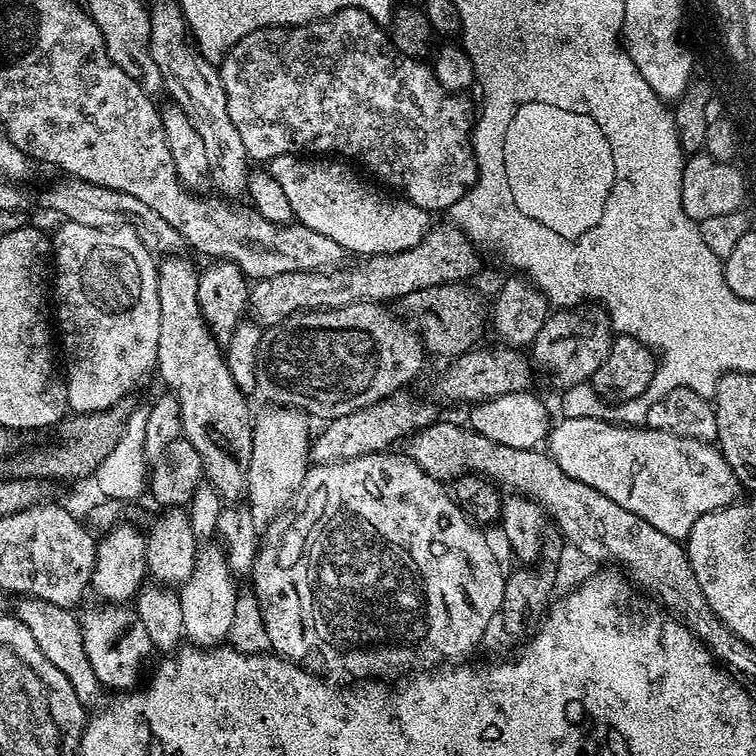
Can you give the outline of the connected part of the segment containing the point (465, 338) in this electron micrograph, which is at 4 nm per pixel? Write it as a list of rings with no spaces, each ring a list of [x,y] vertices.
[[[445,282],[433,288],[423,288],[399,297],[398,305],[413,320],[415,331],[424,344],[425,353],[455,358],[477,347],[480,335],[486,330],[484,300],[464,282]]]

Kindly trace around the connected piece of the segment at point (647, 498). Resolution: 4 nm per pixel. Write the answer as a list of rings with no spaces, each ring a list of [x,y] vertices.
[[[570,417],[561,419],[560,422],[561,424],[558,425],[557,423],[547,435],[546,451],[549,456],[554,458],[554,462],[558,462],[558,466],[562,466],[564,473],[578,482],[586,482],[586,486],[594,486],[594,490],[606,494],[606,498],[610,498],[610,502],[618,502],[618,506],[638,514],[638,518],[650,522],[650,526],[654,526],[654,530],[662,530],[662,534],[666,534],[671,540],[687,541],[694,522],[698,522],[698,518],[702,518],[702,514],[710,514],[714,510],[725,508],[728,504],[734,504],[741,495],[742,481],[739,476],[734,474],[734,470],[728,465],[726,458],[721,454],[719,447],[715,443],[680,436],[677,433],[667,432],[665,429],[654,429],[647,426],[625,426],[623,423],[611,423],[606,420],[596,420],[593,417]]]

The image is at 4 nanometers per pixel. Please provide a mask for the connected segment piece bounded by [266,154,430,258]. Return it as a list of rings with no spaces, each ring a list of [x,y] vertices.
[[[297,154],[294,156],[275,156],[273,160],[267,165],[266,171],[274,178],[274,182],[278,182],[278,186],[282,186],[282,194],[286,194],[286,202],[290,202],[292,207],[293,217],[299,223],[304,224],[310,230],[316,230],[318,234],[326,234],[330,238],[334,238],[334,242],[338,242],[338,246],[342,246],[345,253],[352,254],[352,252],[357,252],[357,257],[367,258],[370,256],[389,256],[391,252],[405,252],[418,246],[422,242],[424,235],[428,232],[430,227],[430,216],[429,213],[425,212],[424,209],[414,206],[410,201],[403,198],[397,198],[395,195],[387,194],[388,196],[383,196],[379,192],[381,189],[379,187],[371,188],[367,184],[369,181],[367,179],[359,180],[354,173],[351,172],[349,165],[344,162],[339,162],[340,164],[335,164],[335,159],[332,158],[305,158],[303,155]]]

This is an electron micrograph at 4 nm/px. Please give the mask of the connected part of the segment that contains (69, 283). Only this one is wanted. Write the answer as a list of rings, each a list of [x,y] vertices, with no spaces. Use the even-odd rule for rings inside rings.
[[[73,220],[61,223],[56,237],[50,240],[50,252],[56,259],[56,296],[60,299],[60,316],[64,321],[58,328],[58,348],[64,351],[64,368],[62,364],[62,380],[64,393],[68,399],[68,407],[73,413],[90,413],[105,411],[119,405],[127,392],[132,392],[140,384],[140,379],[156,368],[156,355],[158,354],[158,264],[153,253],[149,252],[143,242],[134,234],[134,230],[127,226],[117,226],[111,230],[107,228],[95,228],[94,226],[82,226]]]

